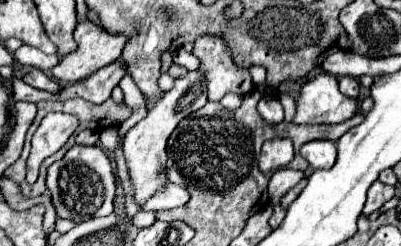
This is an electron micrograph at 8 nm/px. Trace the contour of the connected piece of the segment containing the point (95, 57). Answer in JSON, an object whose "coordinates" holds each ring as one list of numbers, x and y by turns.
{"coordinates":[[91,20,79,22,73,36,79,44,77,52,61,58,61,62,51,70,53,78,61,84,85,80,91,72,115,62,127,44,125,34,109,34]]}

